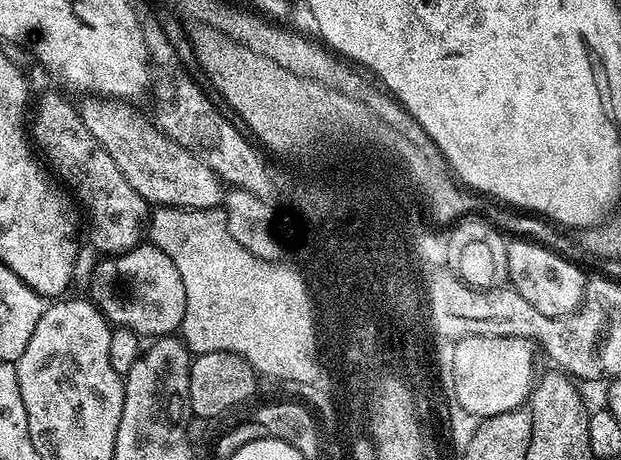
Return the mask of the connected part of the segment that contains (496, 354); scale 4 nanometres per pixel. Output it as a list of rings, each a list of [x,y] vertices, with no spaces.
[[[517,337],[464,341],[455,358],[456,384],[462,407],[483,413],[487,418],[523,406],[534,384],[532,352],[532,342]]]

